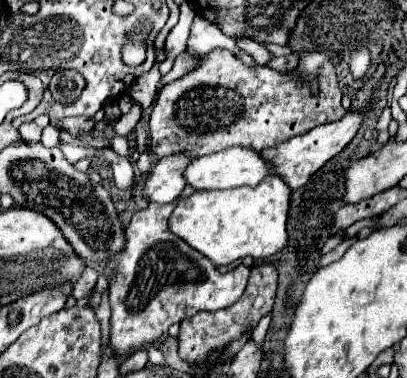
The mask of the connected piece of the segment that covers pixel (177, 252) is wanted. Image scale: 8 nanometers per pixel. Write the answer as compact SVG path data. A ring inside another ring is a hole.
M178 200L172 204L148 204L144 210L134 212L126 228L126 242L120 256L112 256L112 260L104 264L112 308L110 344L120 358L154 344L172 324L178 324L200 310L214 312L232 306L248 284L248 266L240 264L232 272L220 274L206 256L200 256L200 252L188 248L184 240L168 232L168 216L176 204Z

